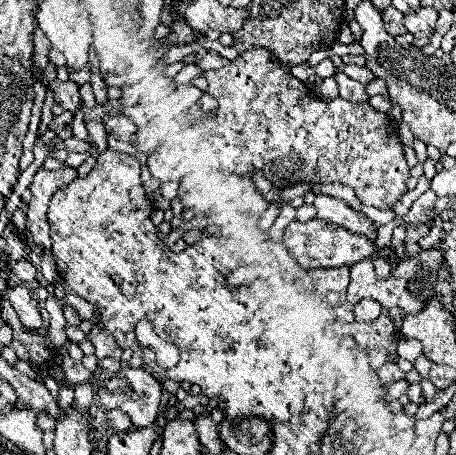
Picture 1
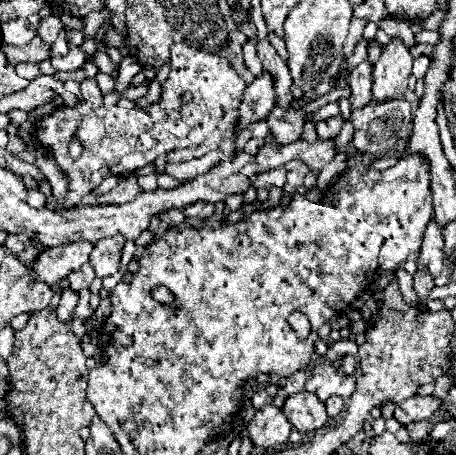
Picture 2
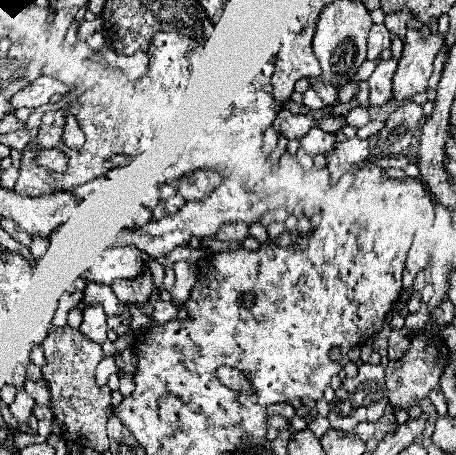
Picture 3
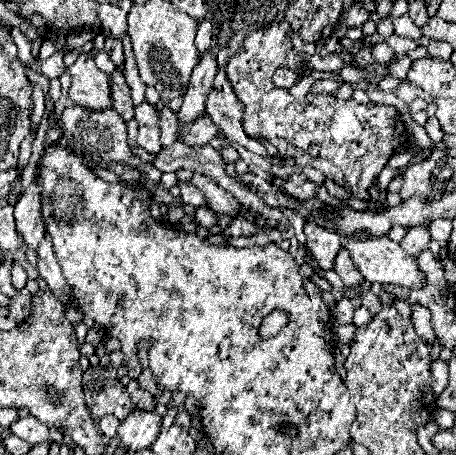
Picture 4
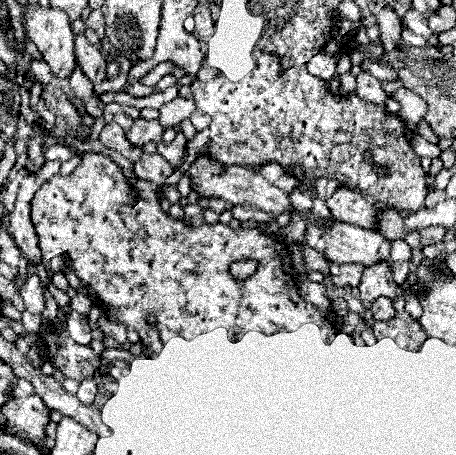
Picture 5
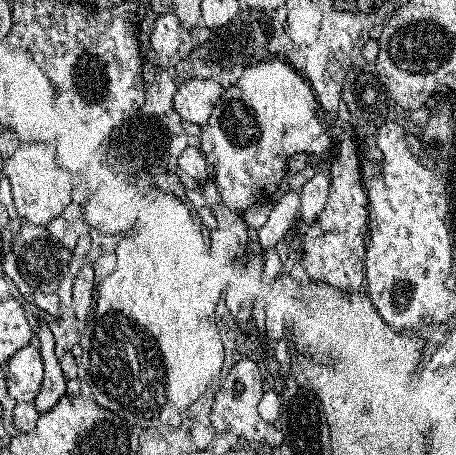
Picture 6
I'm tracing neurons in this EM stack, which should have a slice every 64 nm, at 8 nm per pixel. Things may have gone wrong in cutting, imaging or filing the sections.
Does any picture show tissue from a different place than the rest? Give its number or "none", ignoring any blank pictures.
6

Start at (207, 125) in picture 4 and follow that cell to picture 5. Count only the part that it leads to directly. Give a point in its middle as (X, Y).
(142, 131)

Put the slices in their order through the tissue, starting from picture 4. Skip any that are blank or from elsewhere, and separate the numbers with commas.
4, 2, 3, 5, 1

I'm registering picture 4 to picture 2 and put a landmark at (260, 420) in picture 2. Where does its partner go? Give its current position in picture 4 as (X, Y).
(184, 441)

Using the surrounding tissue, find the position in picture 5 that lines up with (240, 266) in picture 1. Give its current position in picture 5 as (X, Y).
(244, 255)

